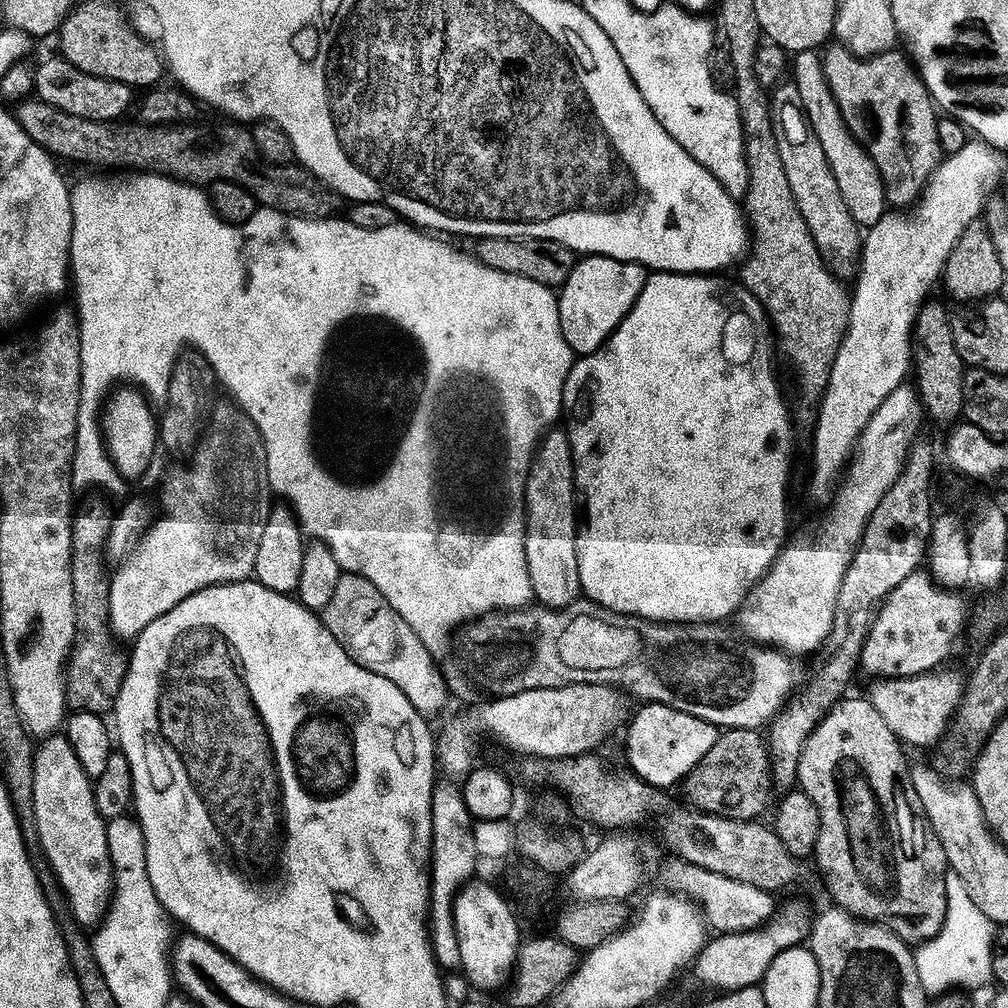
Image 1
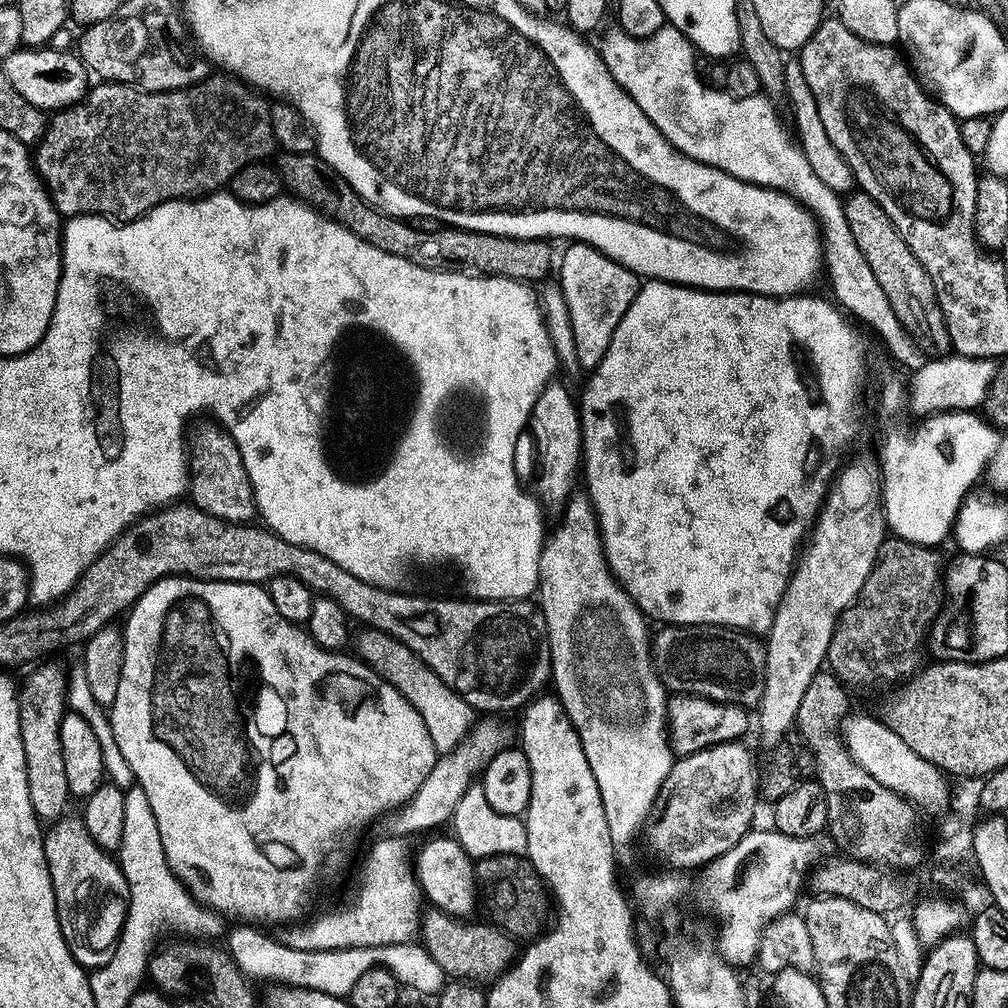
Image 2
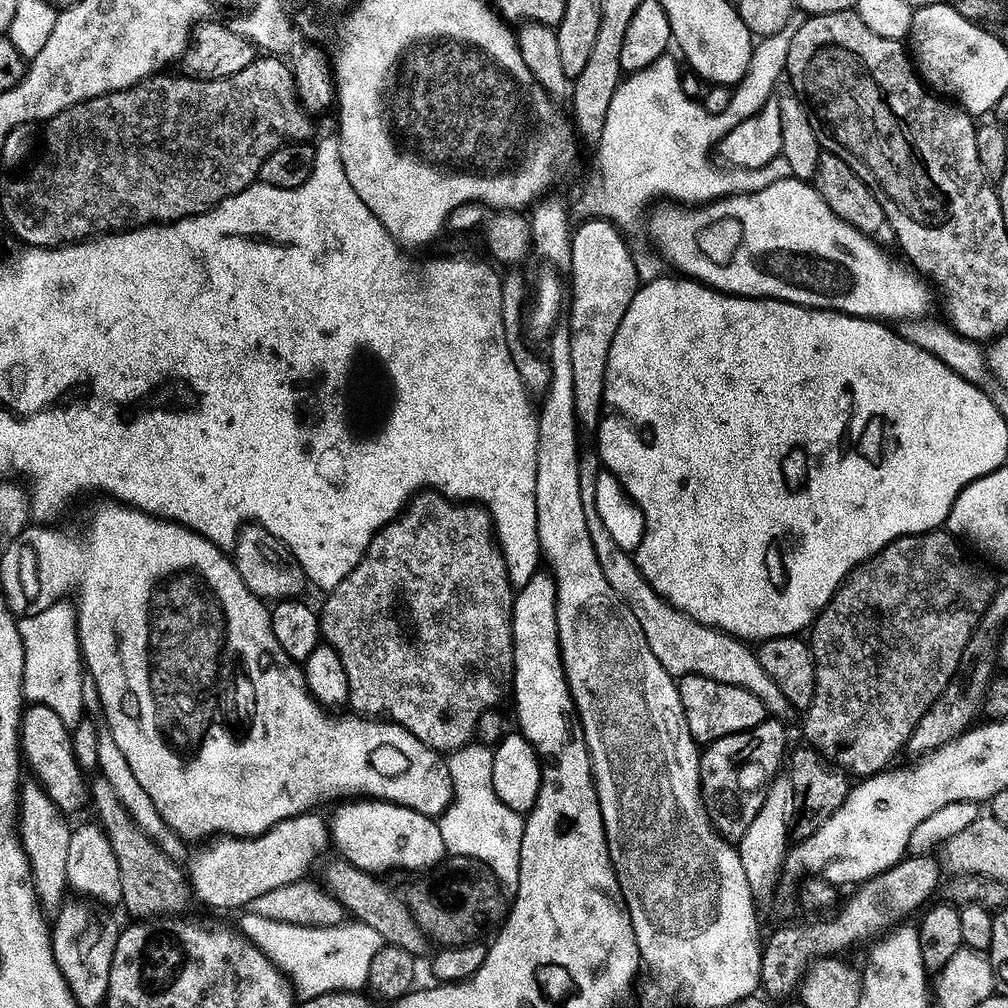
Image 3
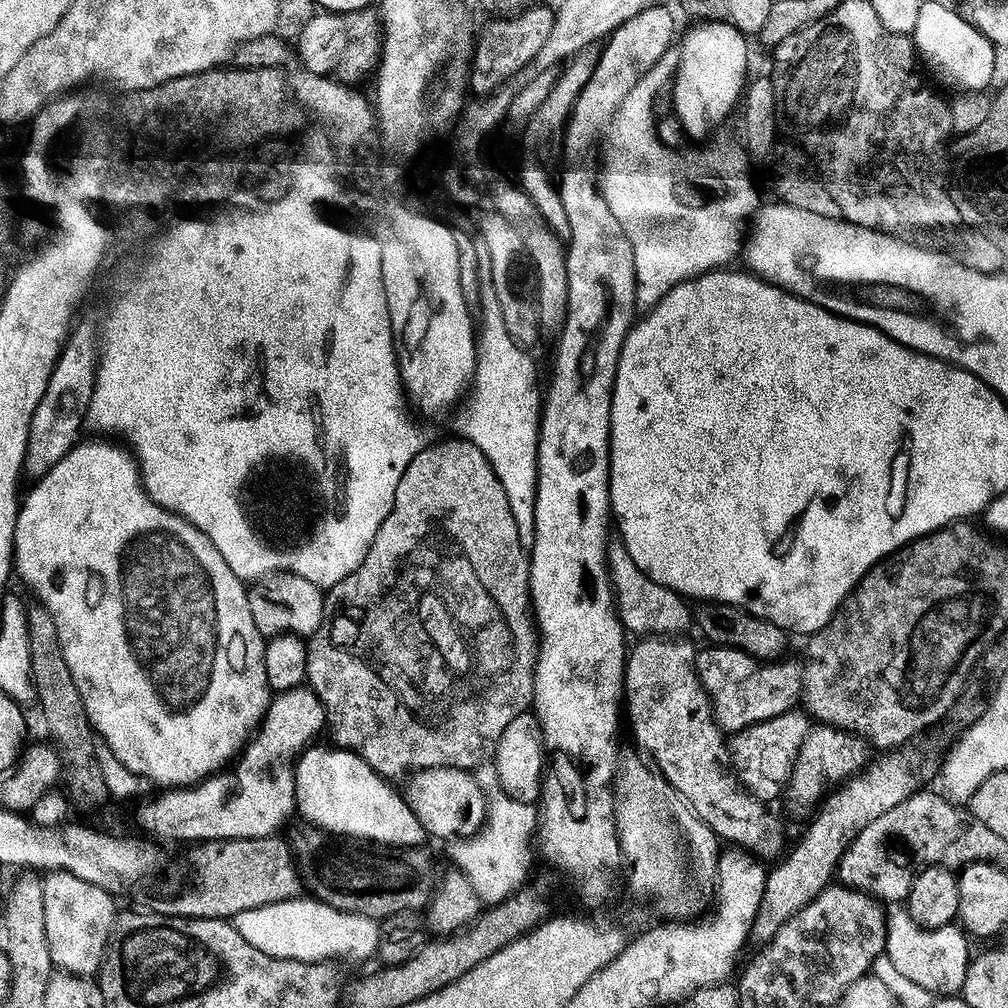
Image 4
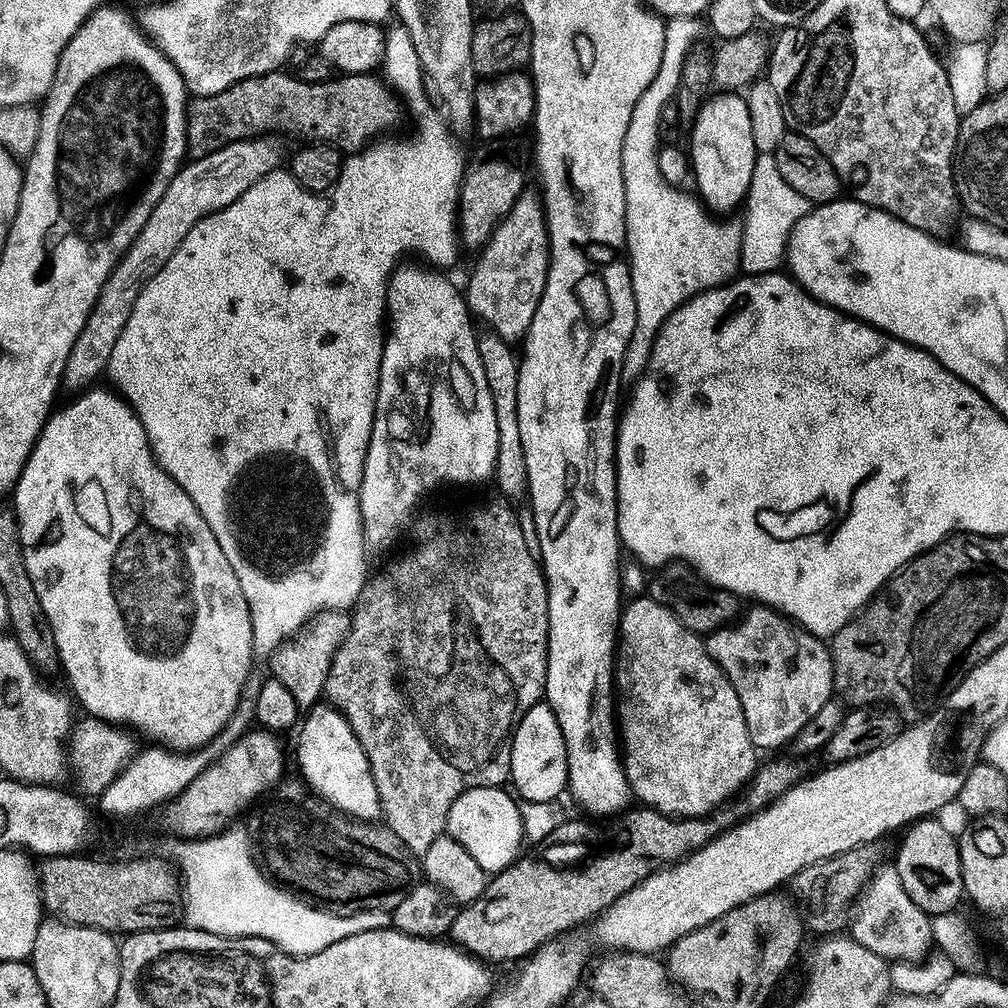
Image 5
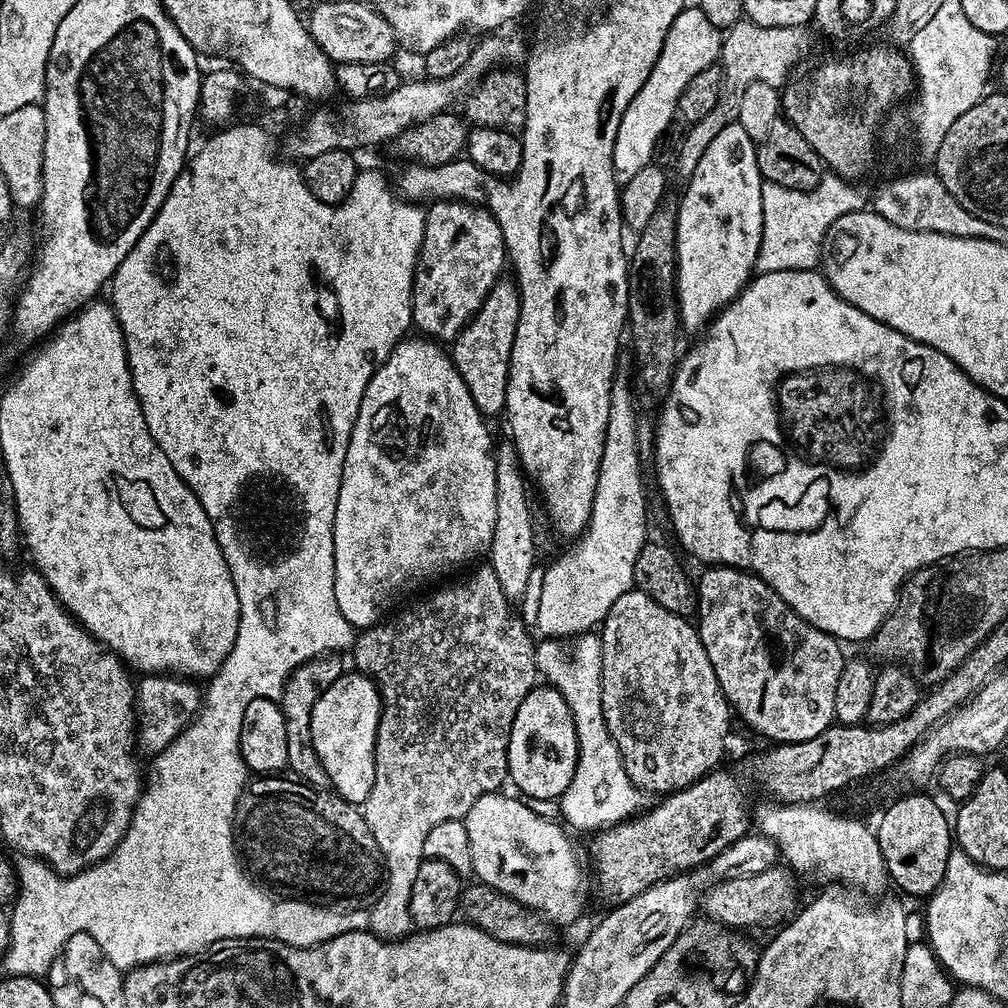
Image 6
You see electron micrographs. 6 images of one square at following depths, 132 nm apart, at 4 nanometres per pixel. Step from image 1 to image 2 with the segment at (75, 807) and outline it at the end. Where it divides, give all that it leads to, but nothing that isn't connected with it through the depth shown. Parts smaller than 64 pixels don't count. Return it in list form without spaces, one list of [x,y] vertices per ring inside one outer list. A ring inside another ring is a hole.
[[[61,818],[51,825],[52,829],[47,829],[44,838],[44,853],[46,854],[46,862],[50,866],[50,878],[54,886],[54,902],[56,903],[56,913],[58,914],[58,926],[62,930],[62,938],[66,938],[66,946],[70,950],[70,954],[76,959],[77,963],[85,970],[95,970],[100,967],[106,966],[112,957],[112,949],[115,948],[117,940],[120,938],[120,931],[124,928],[124,920],[128,916],[128,883],[122,874],[119,863],[115,859],[112,860],[107,851],[101,850],[96,847],[96,844],[90,838],[90,834],[86,830],[83,819],[76,818],[76,820],[67,820]]]

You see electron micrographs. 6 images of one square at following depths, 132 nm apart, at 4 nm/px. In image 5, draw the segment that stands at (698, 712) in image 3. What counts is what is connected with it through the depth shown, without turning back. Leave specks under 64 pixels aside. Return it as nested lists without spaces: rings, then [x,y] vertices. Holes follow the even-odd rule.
[[[752,606],[748,613],[745,611],[735,622],[726,624],[719,628],[716,632],[707,633],[706,643],[710,658],[717,666],[726,674],[726,678],[734,686],[734,690],[738,694],[738,702],[742,702],[742,714],[746,718],[746,726],[748,733],[752,739],[753,745],[757,749],[763,748],[780,748],[784,743],[795,741],[796,736],[802,729],[808,725],[810,718],[814,718],[814,714],[818,714],[818,710],[822,710],[822,706],[826,706],[826,702],[833,699],[834,685],[832,683],[832,653],[829,645],[825,643],[819,636],[813,636],[812,633],[800,627],[799,624],[791,621],[786,616],[780,615],[774,608],[767,606]]]

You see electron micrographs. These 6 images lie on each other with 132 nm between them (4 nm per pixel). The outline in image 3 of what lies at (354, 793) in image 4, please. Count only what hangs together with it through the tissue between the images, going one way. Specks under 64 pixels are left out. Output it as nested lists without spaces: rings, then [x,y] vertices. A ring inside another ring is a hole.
[[[356,798],[351,802],[335,805],[336,813],[330,816],[330,840],[339,855],[354,866],[373,874],[384,874],[387,868],[432,868],[445,859],[446,849],[442,842],[439,823],[431,816],[423,816],[413,808],[402,804],[377,802],[371,798]]]

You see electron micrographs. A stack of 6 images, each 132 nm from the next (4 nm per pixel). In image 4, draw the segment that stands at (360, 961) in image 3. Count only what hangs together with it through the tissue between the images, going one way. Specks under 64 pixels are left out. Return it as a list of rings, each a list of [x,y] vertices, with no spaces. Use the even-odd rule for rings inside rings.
[[[315,898],[304,899],[283,900],[238,913],[234,918],[238,934],[242,934],[242,938],[246,938],[250,946],[254,946],[254,950],[262,950],[262,954],[270,954],[279,960],[305,960],[308,964],[314,964],[337,962],[336,960],[368,960],[376,956],[380,941],[380,925],[377,921],[362,914],[343,912]]]

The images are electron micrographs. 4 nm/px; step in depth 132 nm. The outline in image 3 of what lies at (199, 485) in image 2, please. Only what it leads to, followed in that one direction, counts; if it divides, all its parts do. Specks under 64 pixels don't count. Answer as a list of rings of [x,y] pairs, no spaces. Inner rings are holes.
[[[249,522],[236,534],[236,543],[230,549],[230,559],[236,565],[242,582],[255,596],[265,602],[291,600],[303,597],[306,575],[299,562],[292,557],[286,545],[281,544],[260,524]]]

